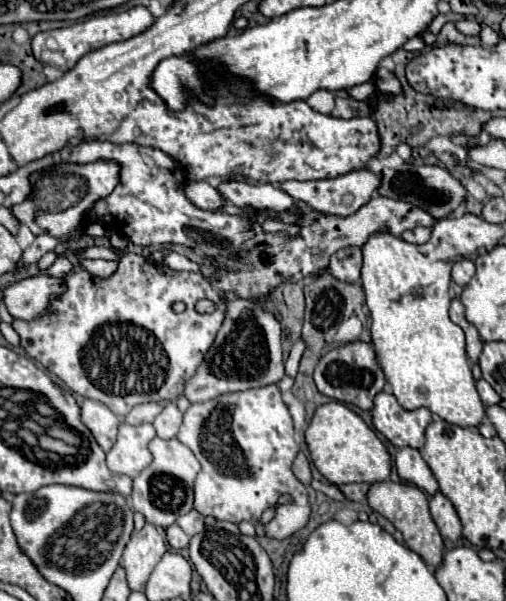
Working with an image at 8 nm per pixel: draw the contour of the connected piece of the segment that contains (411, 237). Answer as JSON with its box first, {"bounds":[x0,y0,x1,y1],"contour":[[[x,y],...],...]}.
{"bounds":[401,226,431,244],"contour":[[[417,226],[413,230],[407,230],[405,234],[401,234],[401,238],[409,244],[425,244],[429,240],[429,234],[431,234],[431,228],[423,228],[423,226]]]}

